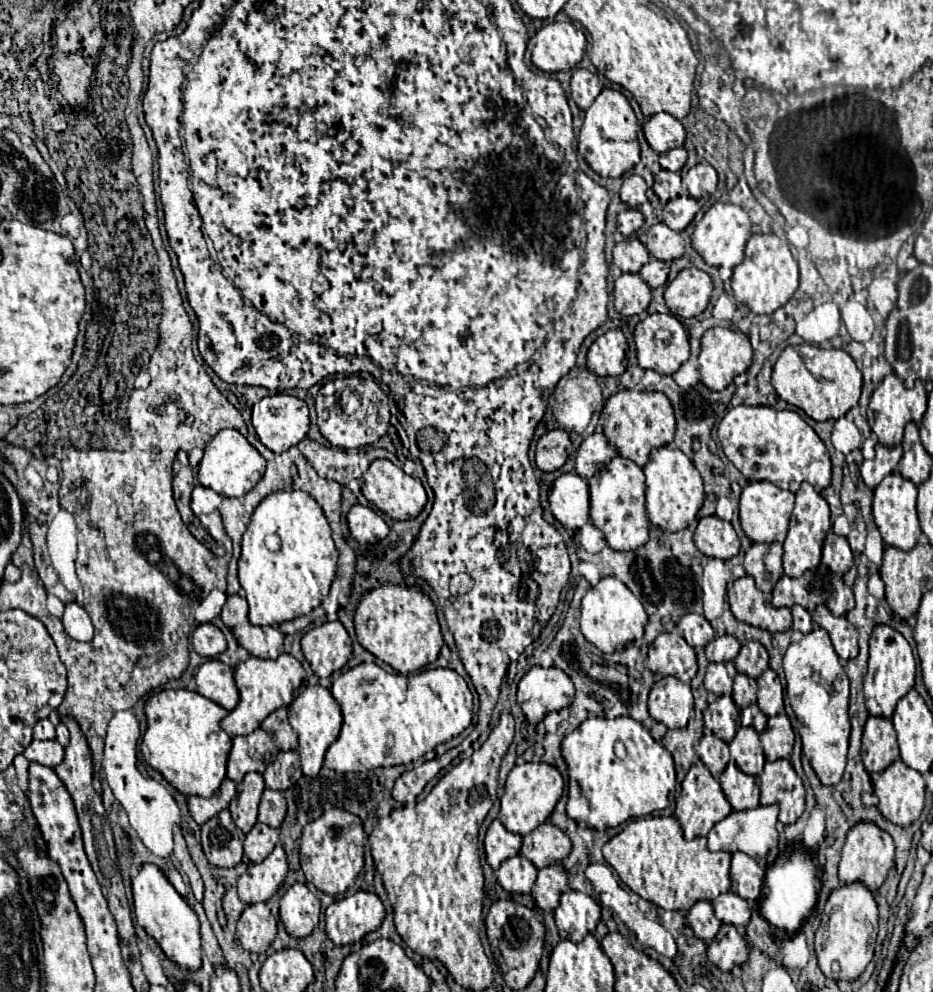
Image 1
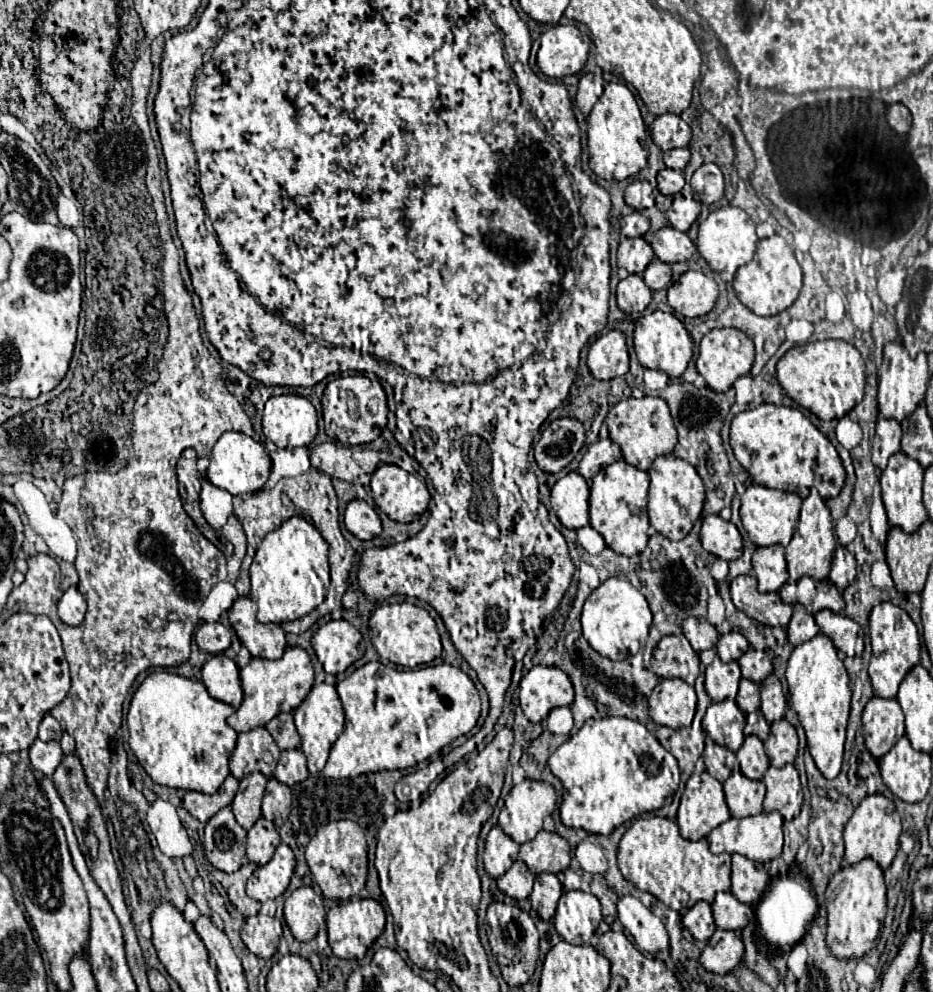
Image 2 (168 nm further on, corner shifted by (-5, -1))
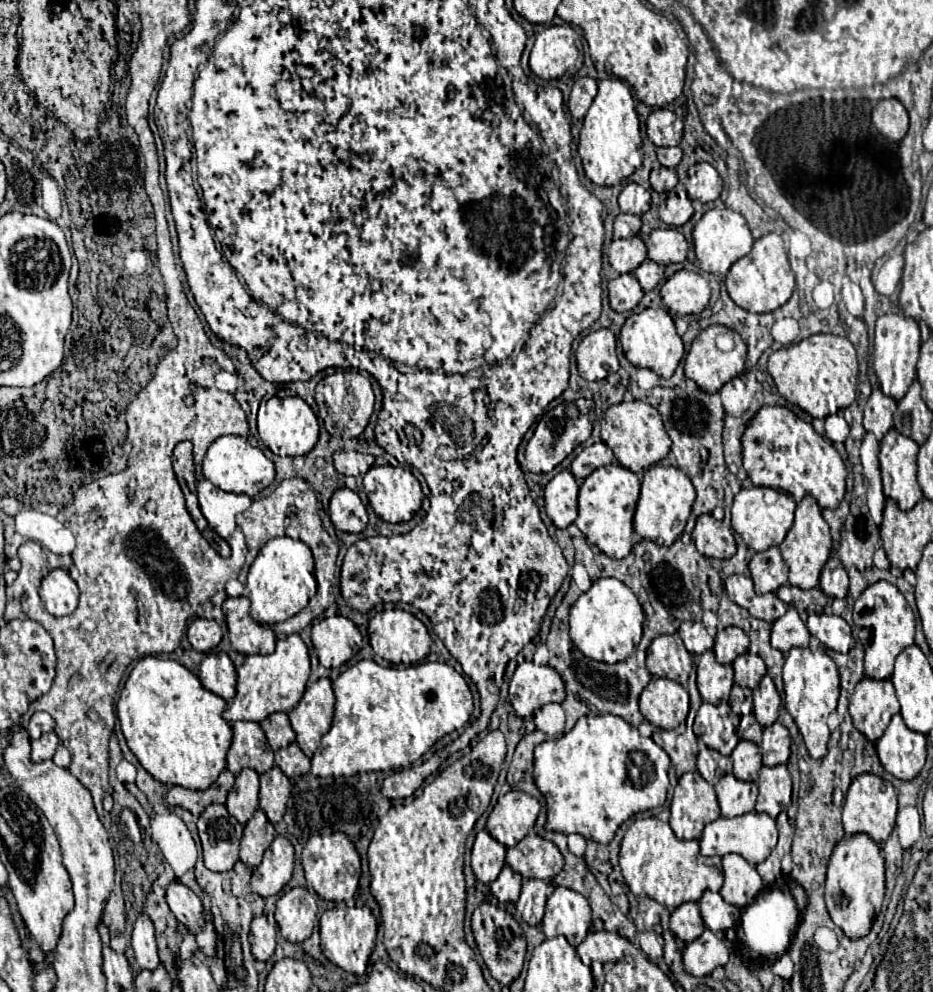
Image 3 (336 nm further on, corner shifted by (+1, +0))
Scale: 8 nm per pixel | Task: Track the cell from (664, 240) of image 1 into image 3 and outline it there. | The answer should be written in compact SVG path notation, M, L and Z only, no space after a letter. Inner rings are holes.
M655 229L647 241L647 257L659 265L681 263L687 257L687 241L675 229Z

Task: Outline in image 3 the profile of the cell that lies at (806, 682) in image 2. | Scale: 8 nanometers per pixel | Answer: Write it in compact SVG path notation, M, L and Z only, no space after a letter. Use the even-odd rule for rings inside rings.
M793 647L785 655L783 683L785 683L785 707L805 739L809 755L813 759L825 757L827 743L831 737L827 719L837 709L837 701L839 701L839 671L835 661L827 655L823 647L819 649Z

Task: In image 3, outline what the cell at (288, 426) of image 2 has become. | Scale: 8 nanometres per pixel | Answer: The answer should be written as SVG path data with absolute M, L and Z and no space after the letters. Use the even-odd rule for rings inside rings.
M273 397L259 407L257 415L259 437L275 455L305 455L319 439L319 423L311 407L301 397Z

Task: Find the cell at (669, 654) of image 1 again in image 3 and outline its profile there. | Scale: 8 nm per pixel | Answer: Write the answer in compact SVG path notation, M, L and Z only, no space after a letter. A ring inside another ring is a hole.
M677 633L659 635L647 649L647 669L655 677L673 679L681 685L687 685L693 659Z

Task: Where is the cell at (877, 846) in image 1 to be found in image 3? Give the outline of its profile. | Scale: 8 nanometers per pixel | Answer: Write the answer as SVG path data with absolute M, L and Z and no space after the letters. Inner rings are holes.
M865 773L853 779L847 797L845 797L845 807L843 807L843 829L845 829L845 837L853 837L857 833L865 833L869 835L873 841L877 841L879 845L885 845L885 841L889 839L893 827L895 827L895 815L898 810L898 798L895 789L891 783Z

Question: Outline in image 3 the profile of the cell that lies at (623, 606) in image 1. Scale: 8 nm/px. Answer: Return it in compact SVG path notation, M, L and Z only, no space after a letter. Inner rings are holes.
M597 579L589 591L581 593L581 597L571 607L569 615L569 633L575 647L589 659L603 663L617 663L627 659L641 641L643 627L643 609L637 601L635 593L623 585L619 579Z

